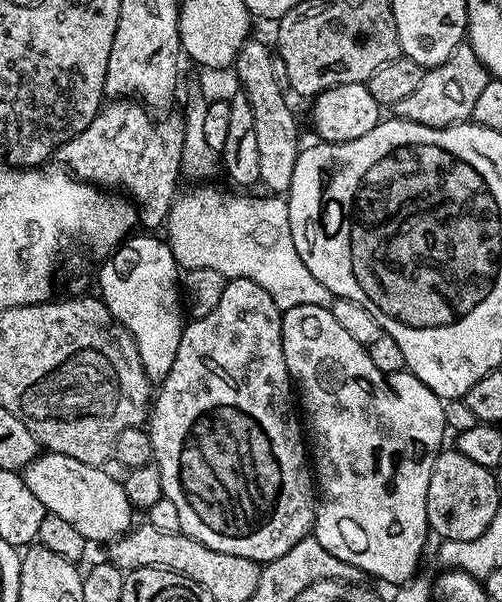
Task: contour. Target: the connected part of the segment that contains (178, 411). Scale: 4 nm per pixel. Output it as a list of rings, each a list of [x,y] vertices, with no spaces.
[[[249,279],[229,281],[214,310],[206,313],[206,317],[192,319],[185,326],[174,369],[170,369],[170,373],[155,392],[154,402],[146,420],[146,430],[152,442],[152,458],[162,477],[164,498],[174,501],[175,507],[178,508],[180,530],[185,535],[194,537],[194,541],[202,541],[202,545],[210,545],[210,549],[218,549],[222,553],[234,553],[234,557],[250,557],[263,565],[282,557],[282,553],[286,553],[286,549],[292,548],[293,545],[298,545],[298,541],[309,538],[316,521],[318,491],[314,486],[314,471],[310,466],[309,452],[306,450],[302,419],[294,402],[294,380],[286,369],[286,353],[282,353],[282,312],[274,297],[270,297],[270,293],[262,289],[262,285]]]

